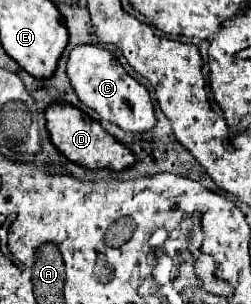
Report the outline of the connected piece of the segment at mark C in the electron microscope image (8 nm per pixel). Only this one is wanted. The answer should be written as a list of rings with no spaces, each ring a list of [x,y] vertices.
[[[96,45],[74,47],[74,51],[68,57],[66,73],[78,99],[86,107],[94,109],[102,119],[132,133],[142,133],[154,127],[156,117],[146,87],[140,85],[136,79],[132,79],[108,49]]]

